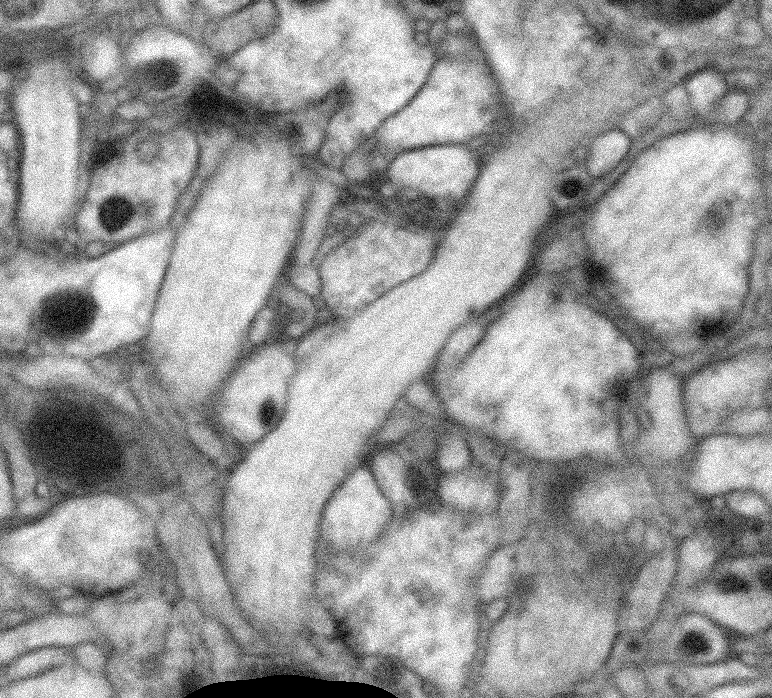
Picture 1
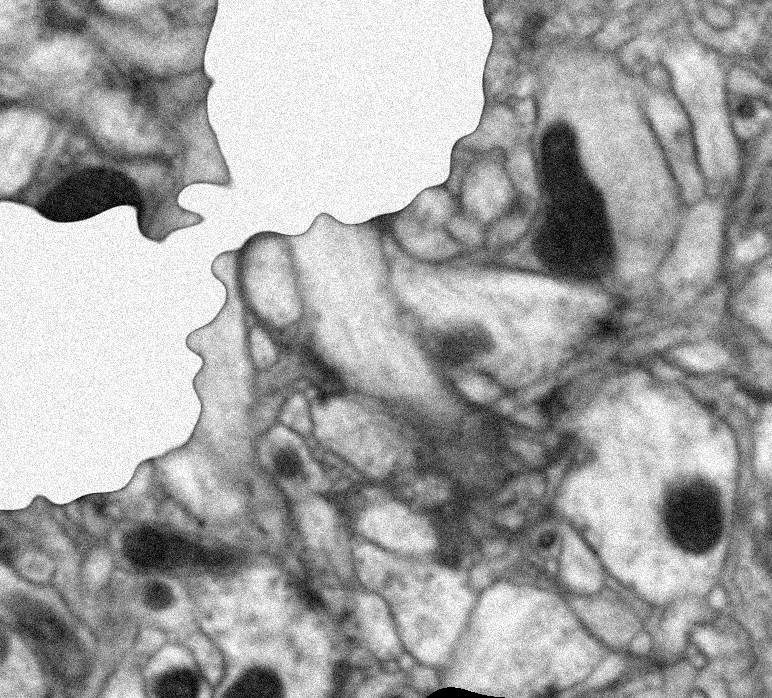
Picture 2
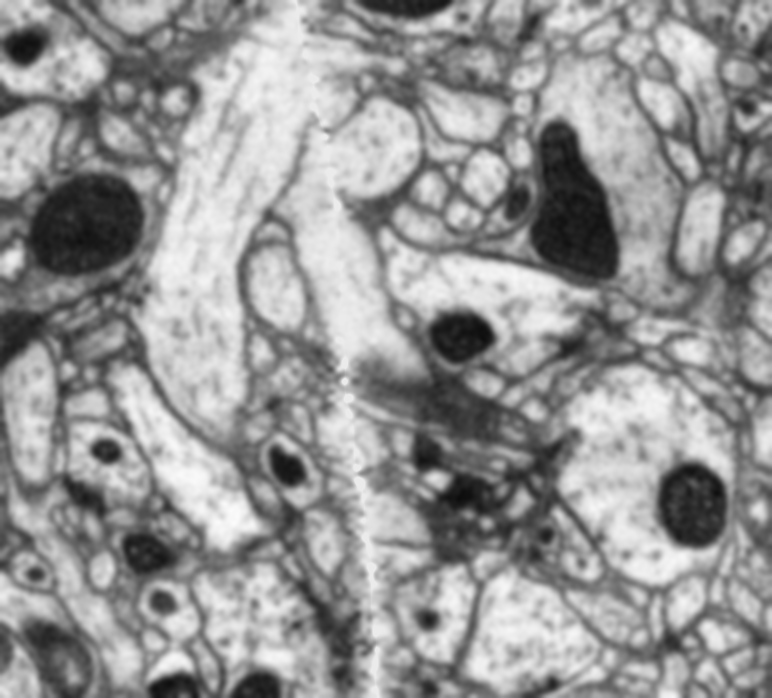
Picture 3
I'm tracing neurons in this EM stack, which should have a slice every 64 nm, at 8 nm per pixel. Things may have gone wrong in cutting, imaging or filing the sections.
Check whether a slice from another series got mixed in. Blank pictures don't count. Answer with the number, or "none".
none

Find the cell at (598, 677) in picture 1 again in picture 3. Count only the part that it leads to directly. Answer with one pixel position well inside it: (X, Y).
(632, 49)

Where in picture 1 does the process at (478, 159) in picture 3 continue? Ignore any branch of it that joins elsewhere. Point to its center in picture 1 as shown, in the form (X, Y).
(471, 491)

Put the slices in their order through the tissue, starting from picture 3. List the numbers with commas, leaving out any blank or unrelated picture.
3, 2, 1

